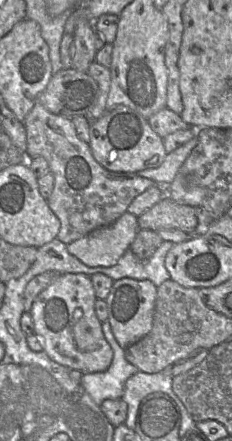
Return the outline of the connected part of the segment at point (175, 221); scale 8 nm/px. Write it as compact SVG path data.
M163 197L138 216L138 226L149 230L195 230L198 226L196 208Z

